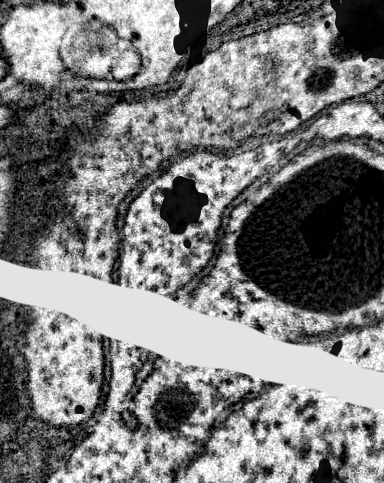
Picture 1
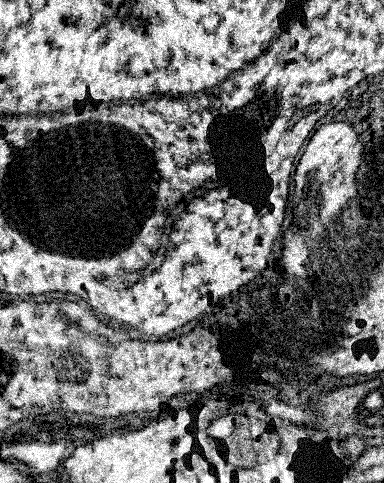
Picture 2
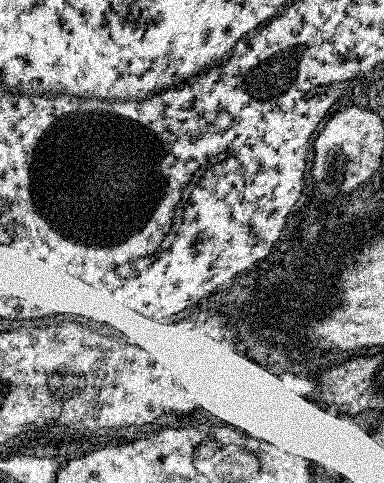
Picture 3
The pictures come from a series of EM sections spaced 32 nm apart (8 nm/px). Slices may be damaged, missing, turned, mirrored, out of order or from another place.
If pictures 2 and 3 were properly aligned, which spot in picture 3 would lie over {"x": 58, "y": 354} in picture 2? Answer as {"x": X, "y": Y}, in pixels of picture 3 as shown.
{"x": 53, "y": 372}

